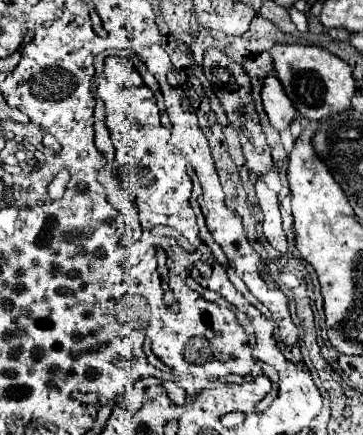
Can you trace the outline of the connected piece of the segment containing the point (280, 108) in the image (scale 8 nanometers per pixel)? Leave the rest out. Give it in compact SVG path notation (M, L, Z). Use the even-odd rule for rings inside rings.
M270 73L264 79L262 101L264 101L264 111L270 119L270 125L276 131L284 131L292 123L292 119L298 115L294 109L294 103L284 93L284 87L282 87L280 79L276 77L276 73Z

